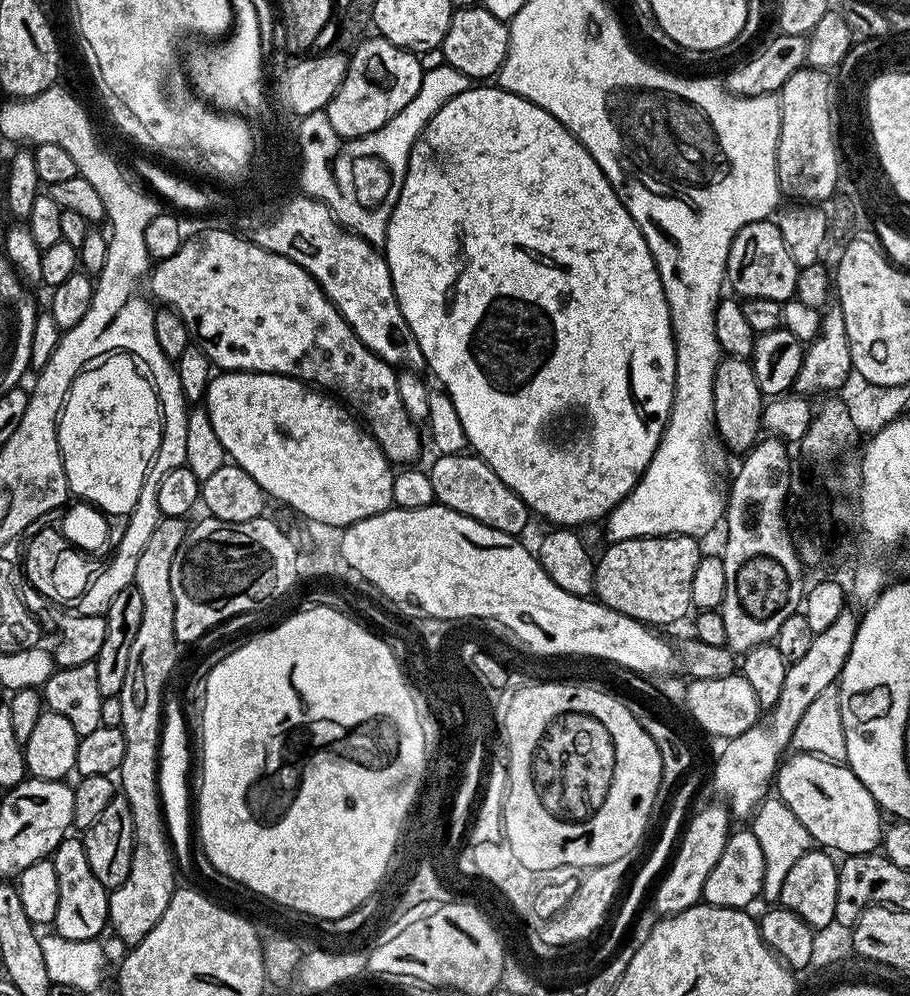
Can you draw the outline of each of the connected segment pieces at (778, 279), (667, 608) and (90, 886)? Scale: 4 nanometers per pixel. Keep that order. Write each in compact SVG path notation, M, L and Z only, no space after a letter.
M771 219L750 222L734 238L728 255L727 283L737 297L750 300L791 300L796 294L797 266L782 242L779 223Z
M643 536L630 538L617 544L609 543L608 549L596 560L596 573L592 587L595 599L618 614L626 614L642 624L676 624L687 612L693 611L690 586L694 586L694 570L702 555L701 541L695 536Z
M68 834L50 856L54 870L58 873L58 914L54 925L55 935L71 940L94 940L103 928L109 927L108 894L109 889L94 878L90 870L90 858L86 858L86 846L79 835Z

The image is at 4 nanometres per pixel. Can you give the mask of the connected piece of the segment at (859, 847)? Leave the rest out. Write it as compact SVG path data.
M796 752L776 769L774 792L782 803L794 810L794 818L806 826L821 849L853 856L874 852L881 847L886 829L884 824L880 825L882 809L847 763Z

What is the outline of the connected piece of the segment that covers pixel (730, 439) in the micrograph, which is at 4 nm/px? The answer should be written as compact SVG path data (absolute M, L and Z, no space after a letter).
M724 356L714 370L714 432L724 439L732 452L747 453L761 439L766 397L758 390L751 359L743 356Z

